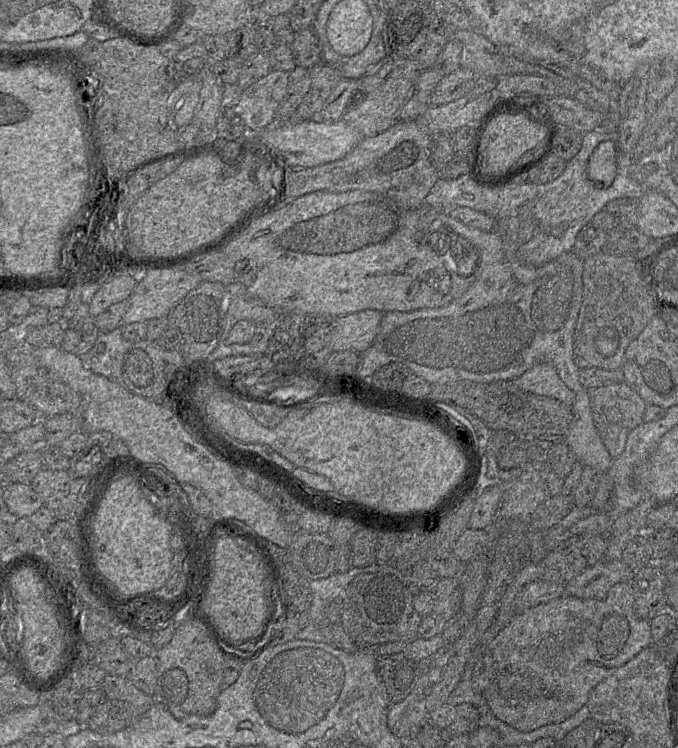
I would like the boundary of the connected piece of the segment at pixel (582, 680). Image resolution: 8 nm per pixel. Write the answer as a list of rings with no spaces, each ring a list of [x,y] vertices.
[[[630,582],[615,584],[603,599],[564,595],[517,612],[487,643],[482,652],[482,664],[494,670],[495,678],[483,691],[483,696],[493,714],[517,730],[531,731],[546,724],[558,723],[586,705],[590,691],[597,684],[650,645],[650,620],[635,614]]]

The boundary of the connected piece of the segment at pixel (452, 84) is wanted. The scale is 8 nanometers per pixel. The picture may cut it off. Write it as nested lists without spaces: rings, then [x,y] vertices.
[[[459,68],[443,76],[430,97],[431,106],[451,103],[473,90],[479,78],[470,69]]]

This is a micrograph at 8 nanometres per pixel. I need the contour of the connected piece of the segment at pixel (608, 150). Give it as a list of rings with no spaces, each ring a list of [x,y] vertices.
[[[606,141],[600,143],[590,155],[587,167],[588,178],[594,183],[602,183],[604,187],[612,184],[617,174],[617,142]]]

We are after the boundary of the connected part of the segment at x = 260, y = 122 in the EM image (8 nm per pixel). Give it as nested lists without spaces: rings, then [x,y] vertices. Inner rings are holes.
[[[271,70],[242,91],[236,114],[247,130],[260,132],[275,122],[275,113],[288,88],[289,72]]]

